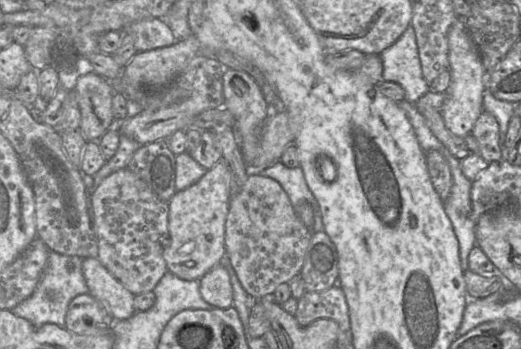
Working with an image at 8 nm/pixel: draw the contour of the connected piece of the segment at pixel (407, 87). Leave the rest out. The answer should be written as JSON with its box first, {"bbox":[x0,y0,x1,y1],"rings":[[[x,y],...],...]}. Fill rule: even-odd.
{"bbox":[380,24,430,103],"rings":[[[411,24],[391,46],[382,51],[380,57],[382,79],[399,84],[407,101],[415,103],[430,91],[422,72],[416,34]]]}

